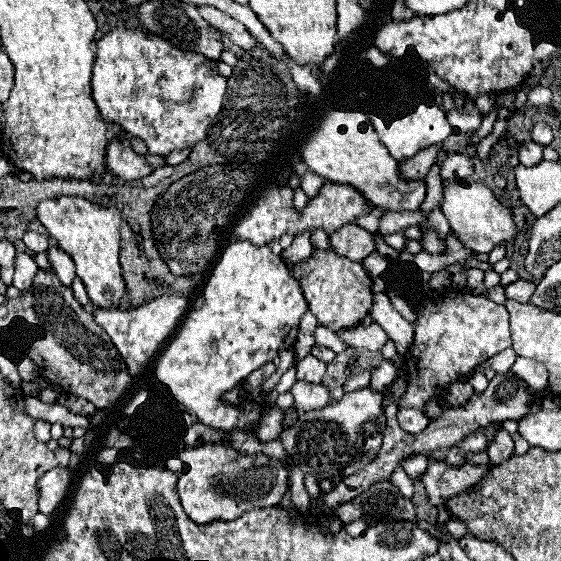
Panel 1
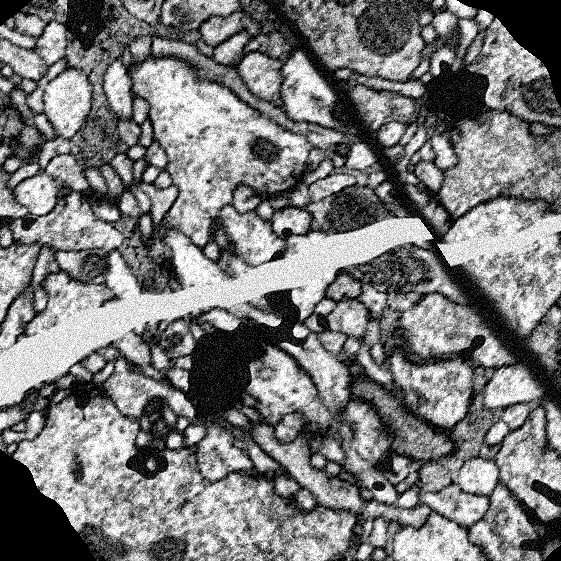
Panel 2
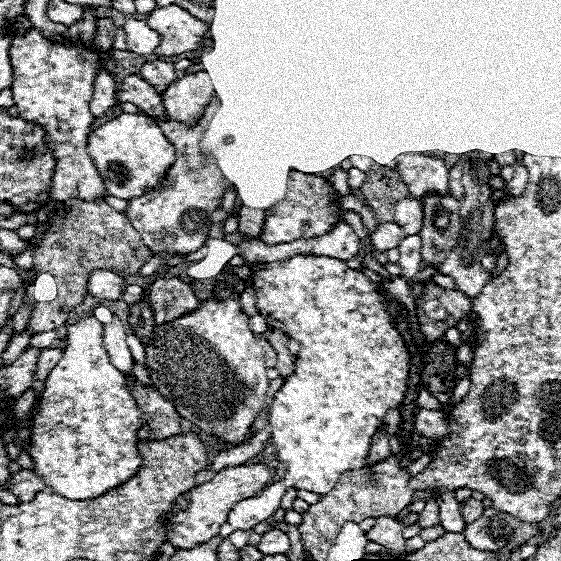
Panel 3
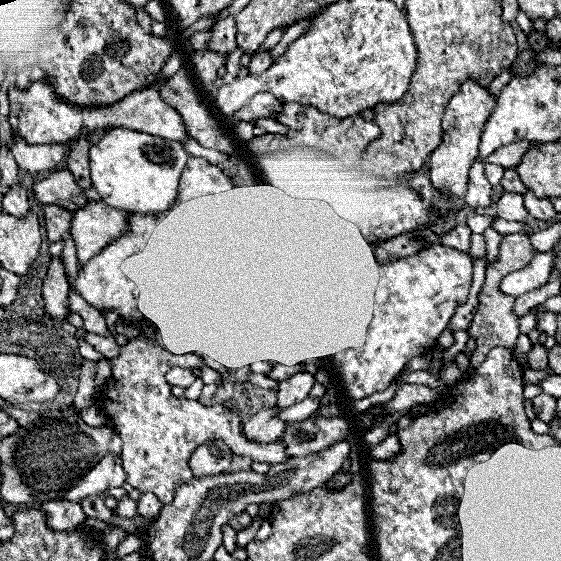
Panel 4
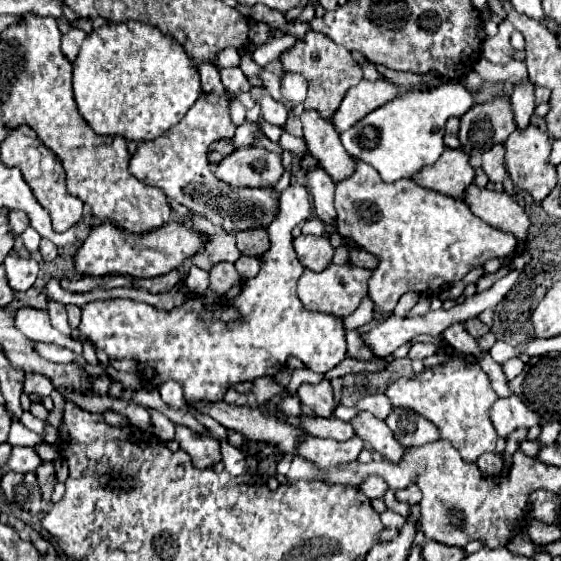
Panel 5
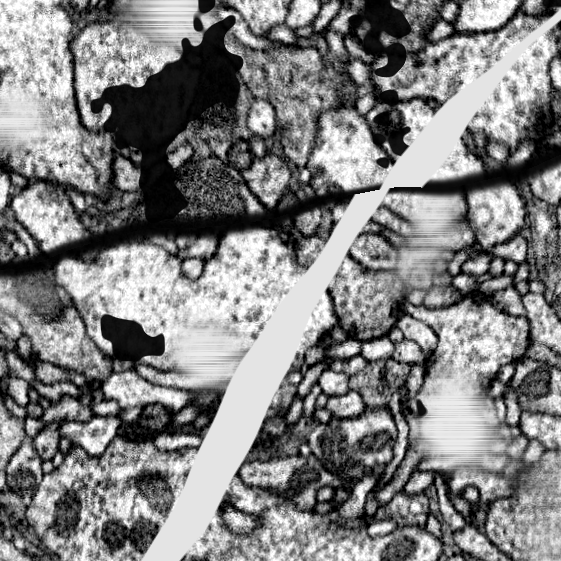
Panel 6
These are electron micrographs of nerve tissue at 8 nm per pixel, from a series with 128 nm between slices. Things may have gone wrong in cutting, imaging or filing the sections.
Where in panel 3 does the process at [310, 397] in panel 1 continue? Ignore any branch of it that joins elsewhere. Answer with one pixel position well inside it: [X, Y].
[409, 213]

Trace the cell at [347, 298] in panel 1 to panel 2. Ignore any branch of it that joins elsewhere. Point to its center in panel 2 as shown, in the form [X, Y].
[257, 245]

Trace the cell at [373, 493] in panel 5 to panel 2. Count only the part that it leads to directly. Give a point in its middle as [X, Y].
[94, 363]

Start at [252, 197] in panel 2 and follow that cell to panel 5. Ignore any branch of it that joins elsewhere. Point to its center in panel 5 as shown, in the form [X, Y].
[358, 257]

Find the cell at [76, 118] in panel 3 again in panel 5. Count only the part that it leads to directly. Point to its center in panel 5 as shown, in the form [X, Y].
[367, 96]

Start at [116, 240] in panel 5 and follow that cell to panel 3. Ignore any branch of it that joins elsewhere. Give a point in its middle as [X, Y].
[209, 362]

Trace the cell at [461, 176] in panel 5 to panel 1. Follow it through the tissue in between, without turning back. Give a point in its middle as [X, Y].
[481, 222]

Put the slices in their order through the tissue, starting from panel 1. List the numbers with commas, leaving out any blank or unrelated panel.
1, 6, 3, 4, 5, 2

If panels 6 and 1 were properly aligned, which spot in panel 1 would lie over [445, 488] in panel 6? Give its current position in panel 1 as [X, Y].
[426, 484]

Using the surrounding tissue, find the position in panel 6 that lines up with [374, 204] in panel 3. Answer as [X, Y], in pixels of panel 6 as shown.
[366, 373]

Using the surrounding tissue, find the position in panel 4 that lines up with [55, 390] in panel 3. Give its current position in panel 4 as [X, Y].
[302, 39]

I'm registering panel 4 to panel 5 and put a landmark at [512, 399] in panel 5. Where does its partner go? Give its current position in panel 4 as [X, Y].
[101, 453]

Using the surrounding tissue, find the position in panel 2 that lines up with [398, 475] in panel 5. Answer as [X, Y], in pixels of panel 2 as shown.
[58, 308]

